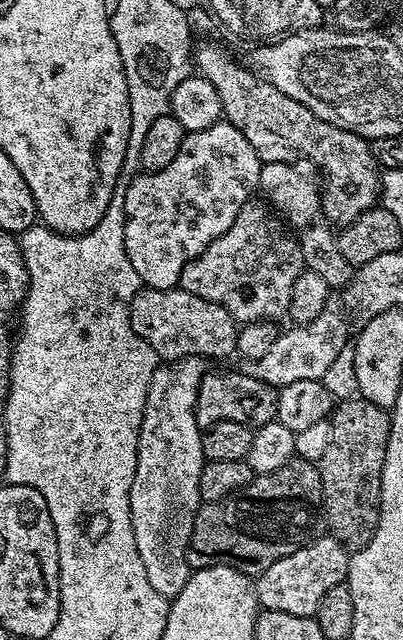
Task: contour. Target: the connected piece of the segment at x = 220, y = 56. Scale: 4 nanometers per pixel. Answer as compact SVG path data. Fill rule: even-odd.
M202 41L198 46L193 46L192 65L197 76L208 79L208 83L212 83L212 87L216 87L222 104L222 117L229 121L232 127L236 127L236 131L240 131L244 135L244 139L248 139L248 143L252 143L252 151L256 151L256 155L263 163L290 161L292 157L290 153L298 153L294 155L301 155L320 170L322 180L321 216L331 226L341 227L352 223L357 217L364 215L364 211L373 209L379 204L380 170L367 138L320 119L312 111L308 111L308 107L296 103L296 99L292 99L288 95L284 95L284 91L272 87L272 83L259 77L253 69L245 64L238 65L237 59L214 41Z

